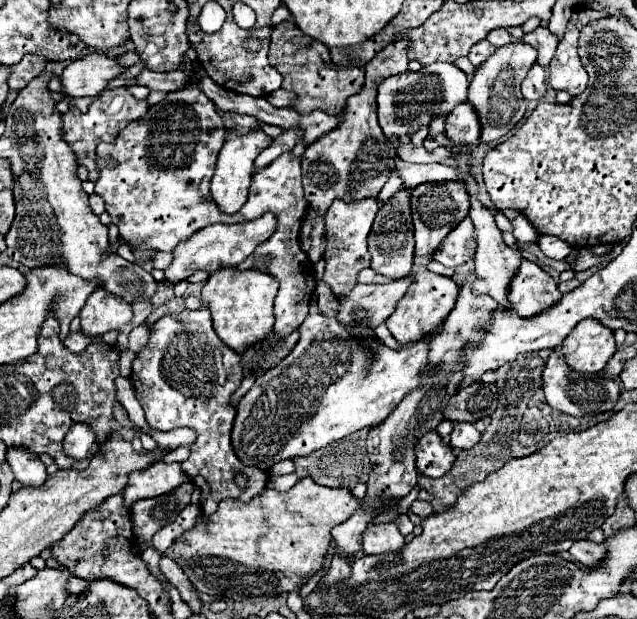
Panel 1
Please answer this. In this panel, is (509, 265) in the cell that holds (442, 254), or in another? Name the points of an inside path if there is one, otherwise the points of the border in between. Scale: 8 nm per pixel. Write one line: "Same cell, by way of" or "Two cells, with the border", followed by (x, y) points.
Two cells, with the border (469, 215), (475, 227), (475, 234), (478, 244), (477, 251), (473, 260)

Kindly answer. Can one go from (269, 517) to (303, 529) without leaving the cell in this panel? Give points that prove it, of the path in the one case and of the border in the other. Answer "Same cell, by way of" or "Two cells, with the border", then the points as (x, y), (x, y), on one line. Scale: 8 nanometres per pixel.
Same cell, by way of (302, 530)

